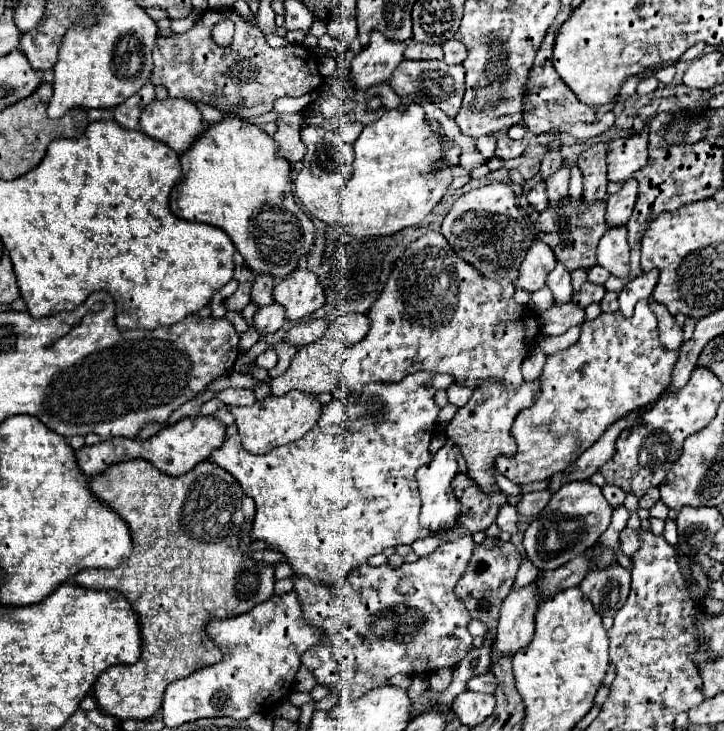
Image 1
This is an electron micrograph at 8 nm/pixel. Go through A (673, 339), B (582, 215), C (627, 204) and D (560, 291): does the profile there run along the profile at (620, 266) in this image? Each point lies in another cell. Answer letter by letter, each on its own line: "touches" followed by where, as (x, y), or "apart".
A: apart
B: touches (597, 245)
C: touches (617, 225)
D: apart

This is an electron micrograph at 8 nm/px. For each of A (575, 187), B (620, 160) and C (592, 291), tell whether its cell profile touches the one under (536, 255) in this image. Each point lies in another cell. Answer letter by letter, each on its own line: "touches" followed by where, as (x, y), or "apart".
A: apart
B: apart
C: apart

